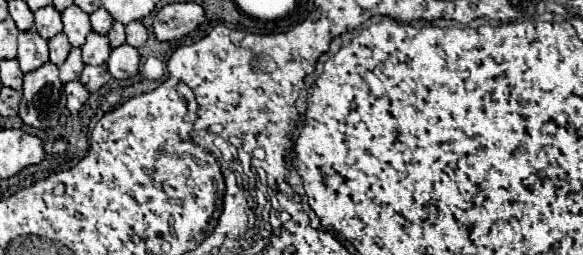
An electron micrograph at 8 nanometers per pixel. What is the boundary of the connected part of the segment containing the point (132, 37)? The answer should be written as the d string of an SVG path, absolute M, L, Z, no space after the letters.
M132 21L126 25L126 43L132 45L132 47L142 47L146 43L148 35L146 35L146 29L140 21Z

